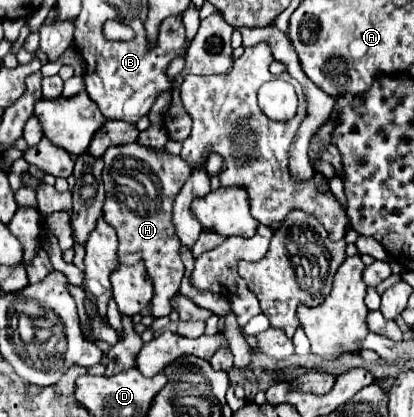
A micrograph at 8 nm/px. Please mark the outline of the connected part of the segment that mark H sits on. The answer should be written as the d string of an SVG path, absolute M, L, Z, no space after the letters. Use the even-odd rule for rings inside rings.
M138 141L122 147L108 147L104 153L102 181L106 187L104 219L116 229L118 235L118 259L124 265L144 261L146 271L154 283L152 315L168 315L170 297L178 293L184 277L184 265L180 261L178 237L174 235L172 203L184 181L190 177L192 167L178 155L166 151L150 151Z

